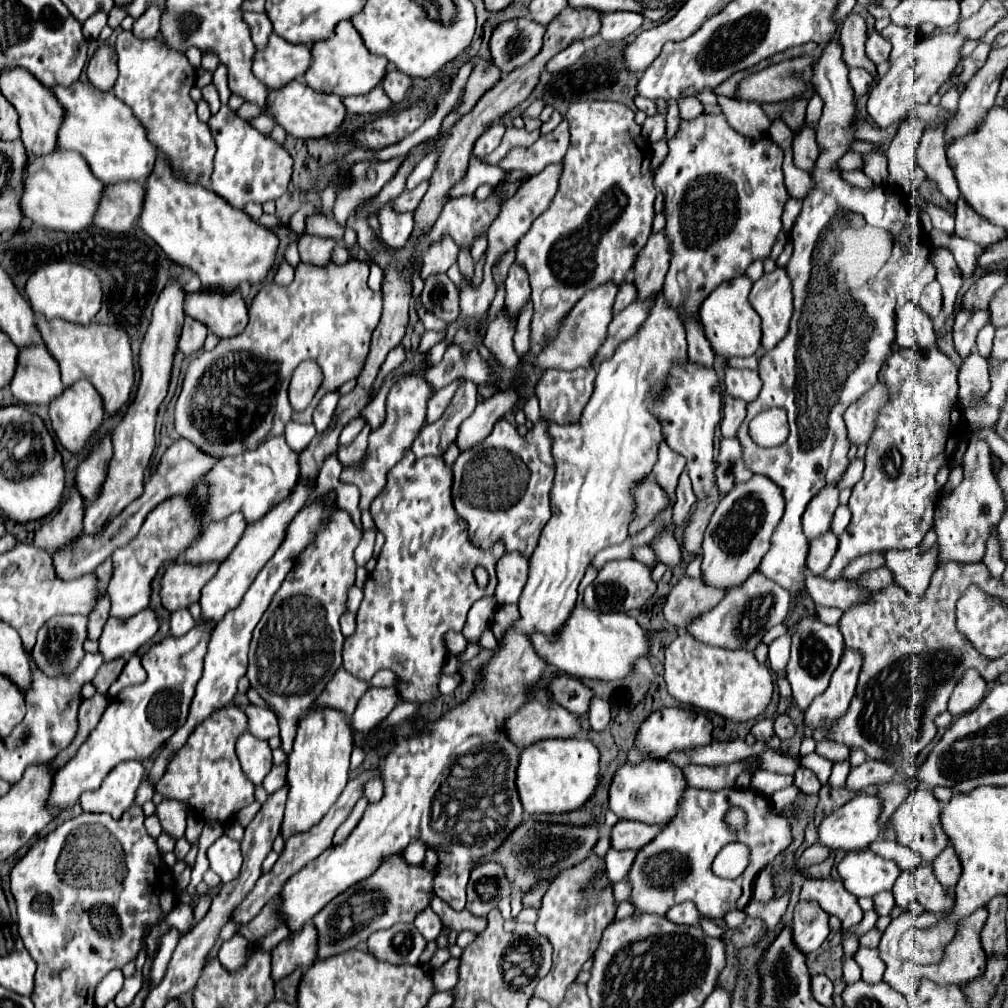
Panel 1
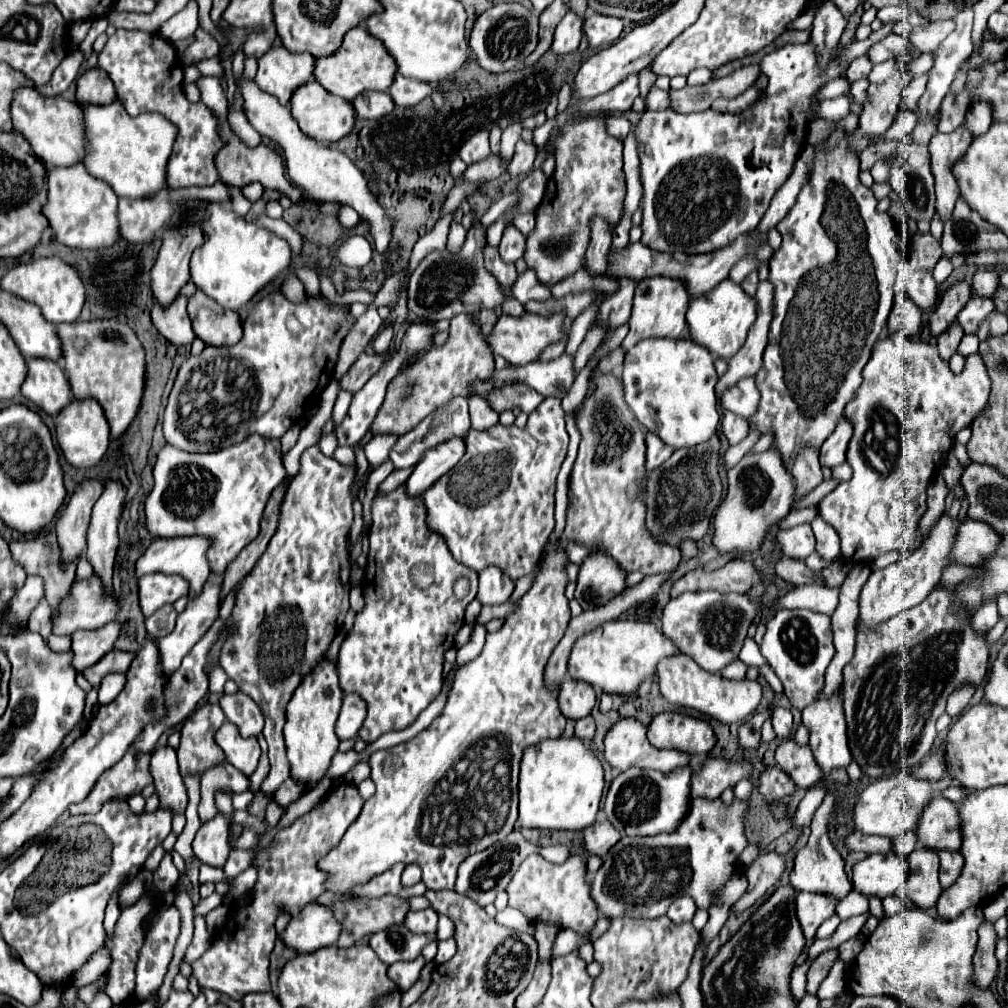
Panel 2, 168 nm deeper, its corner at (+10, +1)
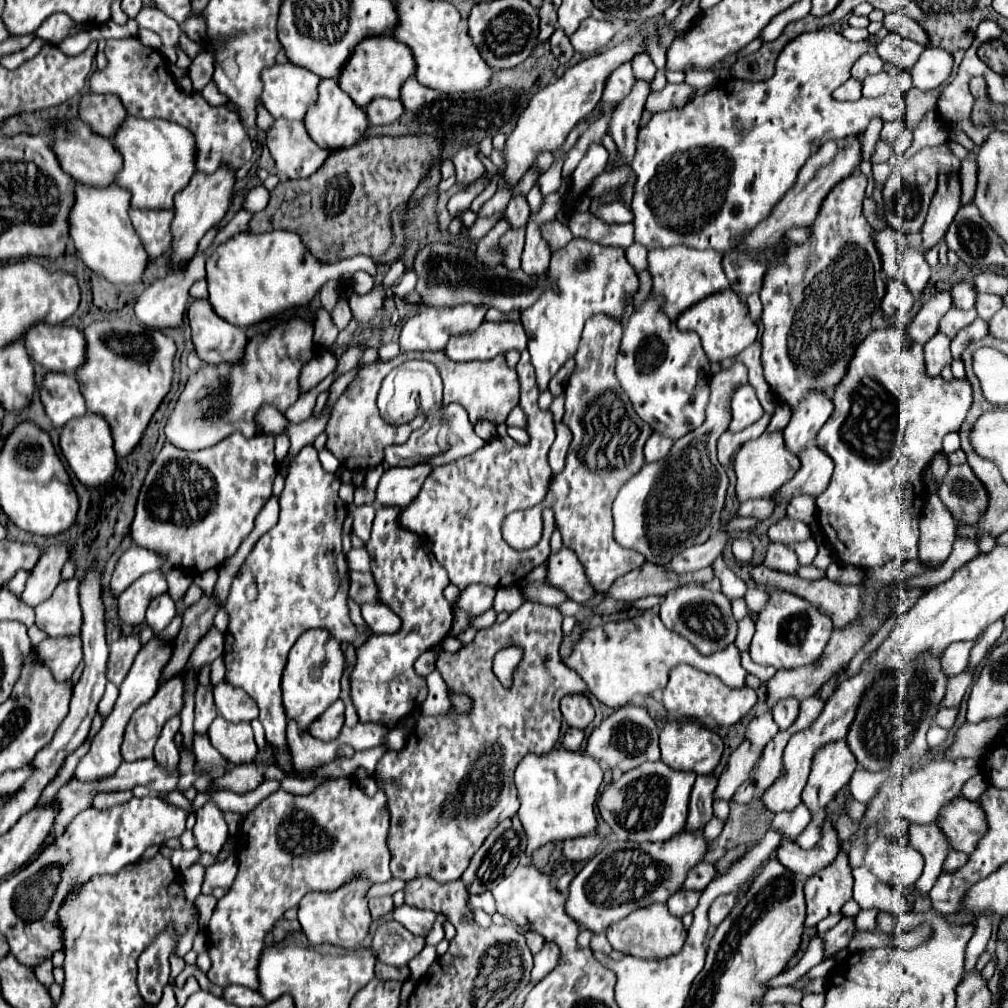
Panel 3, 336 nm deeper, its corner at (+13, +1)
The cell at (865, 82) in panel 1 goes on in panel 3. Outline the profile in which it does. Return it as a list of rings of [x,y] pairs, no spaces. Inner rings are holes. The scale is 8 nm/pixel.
[[[863,54],[851,68],[851,76],[855,80],[863,80],[869,74],[877,74],[883,70],[883,60],[877,54]]]

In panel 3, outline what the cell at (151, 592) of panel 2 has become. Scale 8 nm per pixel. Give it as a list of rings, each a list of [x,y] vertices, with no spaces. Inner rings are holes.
[[[163,572],[143,574],[119,596],[119,618],[131,626],[143,624],[149,602],[167,590],[169,586]]]

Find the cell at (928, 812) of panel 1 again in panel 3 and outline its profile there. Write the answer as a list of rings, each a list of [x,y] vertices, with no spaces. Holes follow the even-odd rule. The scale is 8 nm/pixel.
[[[963,796],[955,798],[955,802],[949,802],[943,806],[939,814],[939,828],[945,832],[949,846],[953,850],[971,854],[979,842],[979,838],[985,834],[985,814],[979,806],[979,802],[965,800]]]

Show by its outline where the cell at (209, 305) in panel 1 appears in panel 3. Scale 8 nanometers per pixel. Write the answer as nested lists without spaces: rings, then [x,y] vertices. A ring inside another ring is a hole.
[[[195,300],[189,306],[189,324],[193,334],[195,352],[203,362],[239,362],[247,336],[241,328],[221,320],[209,300]]]

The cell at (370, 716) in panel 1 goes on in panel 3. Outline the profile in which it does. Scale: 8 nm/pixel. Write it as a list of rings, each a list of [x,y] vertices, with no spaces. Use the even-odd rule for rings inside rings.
[[[339,698],[333,706],[327,708],[327,712],[321,714],[321,718],[317,718],[311,726],[309,732],[315,738],[321,738],[323,742],[331,742],[331,738],[337,738],[339,730],[343,730],[345,724],[345,704]]]

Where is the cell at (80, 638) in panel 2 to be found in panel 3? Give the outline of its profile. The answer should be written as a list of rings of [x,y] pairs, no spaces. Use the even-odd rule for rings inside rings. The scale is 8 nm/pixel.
[[[45,638],[37,646],[37,654],[45,660],[55,676],[55,680],[69,680],[73,670],[83,660],[83,642],[75,638]]]

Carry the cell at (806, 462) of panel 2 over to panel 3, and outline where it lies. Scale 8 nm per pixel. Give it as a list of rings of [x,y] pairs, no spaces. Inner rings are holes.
[[[809,392],[783,430],[787,450],[799,456],[807,446],[811,446],[815,434],[819,434],[823,422],[827,422],[827,418],[831,416],[831,410],[833,402],[825,394]]]

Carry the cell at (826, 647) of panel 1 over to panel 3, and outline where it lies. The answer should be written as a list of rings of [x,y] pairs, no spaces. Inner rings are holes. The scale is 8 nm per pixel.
[[[773,590],[769,604],[759,612],[759,620],[755,624],[751,658],[757,664],[767,664],[777,670],[811,666],[821,658],[823,648],[831,638],[831,632],[833,632],[833,622],[827,614],[821,614],[815,606],[811,606],[807,600],[795,594]]]

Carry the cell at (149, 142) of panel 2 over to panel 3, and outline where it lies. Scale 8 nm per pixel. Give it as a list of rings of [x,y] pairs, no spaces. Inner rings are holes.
[[[127,116],[113,136],[115,148],[123,156],[123,166],[115,182],[131,192],[133,208],[173,208],[173,196],[189,184],[195,170],[195,140],[179,124],[167,120],[143,120]]]

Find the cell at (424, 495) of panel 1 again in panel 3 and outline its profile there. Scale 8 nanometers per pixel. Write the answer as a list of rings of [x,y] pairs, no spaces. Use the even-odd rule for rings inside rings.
[[[375,504],[375,520],[371,528],[371,538],[367,542],[367,552],[371,556],[371,572],[375,578],[375,584],[379,588],[379,600],[389,606],[399,618],[401,618],[401,630],[393,634],[371,634],[357,650],[355,650],[355,662],[349,672],[349,684],[351,692],[349,698],[357,710],[359,722],[379,722],[383,726],[395,726],[399,720],[415,714],[419,706],[427,698],[427,682],[423,676],[415,674],[415,660],[431,650],[431,646],[443,642],[451,632],[453,622],[453,608],[445,598],[445,588],[451,584],[447,578],[447,572],[439,562],[435,562],[435,556],[421,546],[419,538],[411,534],[409,530],[403,530],[395,518],[399,518],[401,508],[389,508]]]

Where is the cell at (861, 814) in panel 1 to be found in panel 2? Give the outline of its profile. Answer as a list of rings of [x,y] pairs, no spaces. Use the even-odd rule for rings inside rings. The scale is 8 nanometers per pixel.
[[[898,772],[894,776],[880,778],[860,794],[854,808],[854,826],[864,834],[876,834],[886,838],[894,838],[908,830],[916,830],[920,814],[934,798],[934,792],[942,792],[952,784],[954,784],[952,776],[944,776],[940,780],[924,780],[916,778],[910,772]]]

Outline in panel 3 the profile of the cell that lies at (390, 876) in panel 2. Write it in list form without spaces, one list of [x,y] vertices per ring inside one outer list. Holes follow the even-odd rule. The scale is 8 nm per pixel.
[[[349,776],[323,782],[315,792],[307,796],[295,796],[285,790],[277,790],[261,800],[255,810],[247,812],[237,832],[237,878],[229,892],[215,906],[207,926],[207,952],[211,958],[207,978],[221,988],[239,984],[251,990],[259,990],[257,968],[263,940],[285,910],[295,908],[307,892],[331,892],[339,886],[345,886],[347,882],[353,882],[355,878],[367,878],[371,884],[383,884],[391,880],[391,856],[385,844],[389,828],[387,816],[385,794],[377,792],[373,798],[369,798],[359,788],[359,782]],[[377,876],[383,880],[375,882]]]

